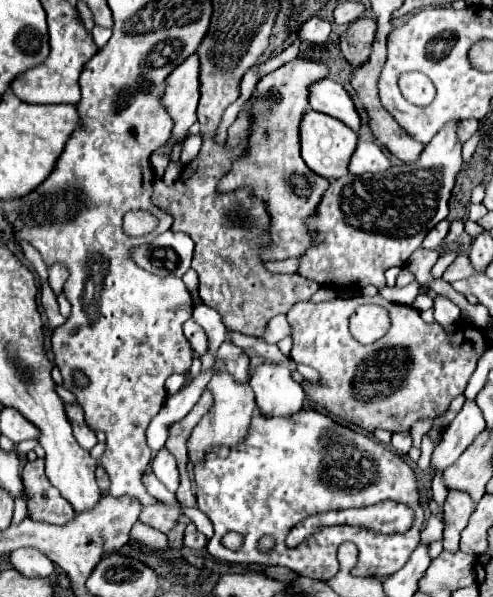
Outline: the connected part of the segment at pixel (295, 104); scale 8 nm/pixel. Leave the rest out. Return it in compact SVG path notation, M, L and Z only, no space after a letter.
M295 58L257 82L253 96L243 108L243 112L251 114L253 120L251 134L247 138L247 152L231 164L231 170L217 184L219 194L229 194L241 186L249 186L251 192L265 202L267 214L271 216L271 244L261 248L261 260L297 258L305 246L309 246L303 220L313 214L323 190L329 188L329 180L309 170L299 154L299 122L301 114L305 114L309 108L307 88L313 84L313 80L323 76L327 76L325 64L317 60Z

